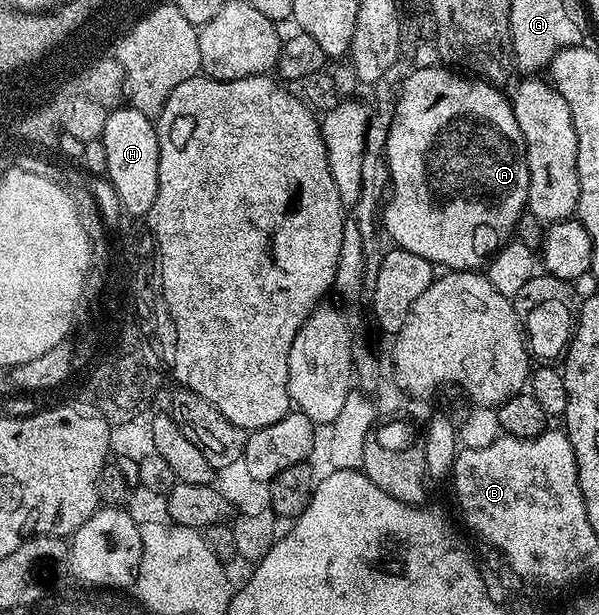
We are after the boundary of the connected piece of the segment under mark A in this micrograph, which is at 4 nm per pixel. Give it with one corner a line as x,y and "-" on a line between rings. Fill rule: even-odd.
445,66
417,68
411,78
407,80
406,86
398,94
394,120
391,122
386,144
391,195
383,208
383,232
384,235
386,232
393,239
392,243
396,247
407,250
411,254
419,254
419,258
427,258
427,262
431,262
435,266
441,267
442,264
442,269
468,272
480,269
493,253
504,248
510,237
514,235
519,218
527,211
529,203
529,171
527,170
523,134
519,130
519,122
515,122
513,105
510,97
506,93
504,96
501,92
504,91
498,85
490,84
488,80
470,78
468,75
458,74

